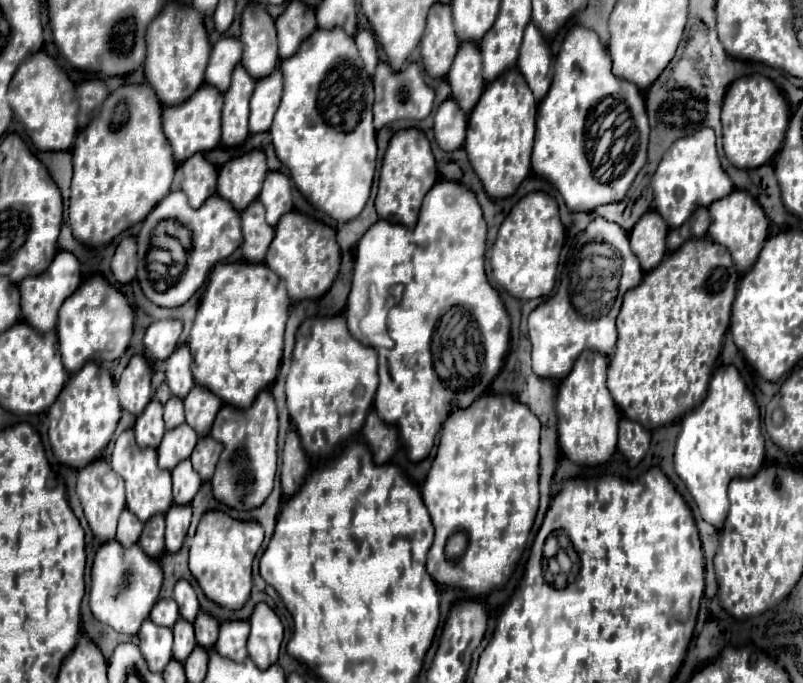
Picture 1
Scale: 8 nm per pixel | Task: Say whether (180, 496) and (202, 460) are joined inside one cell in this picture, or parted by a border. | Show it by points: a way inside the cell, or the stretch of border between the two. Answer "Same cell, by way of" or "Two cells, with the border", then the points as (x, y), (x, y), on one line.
Two cells, with the border (190, 459), (193, 468), (195, 468), (196, 473), (199, 473), (199, 476), (201, 477), (202, 481)

